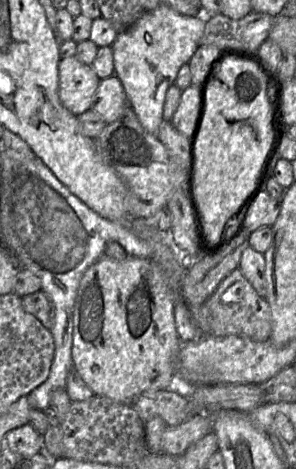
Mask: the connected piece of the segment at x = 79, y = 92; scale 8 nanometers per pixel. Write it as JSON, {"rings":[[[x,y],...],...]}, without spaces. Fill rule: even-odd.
{"rings":[[[75,56],[62,58],[58,65],[58,76],[61,104],[75,116],[91,109],[101,80],[92,66],[79,61]]]}

